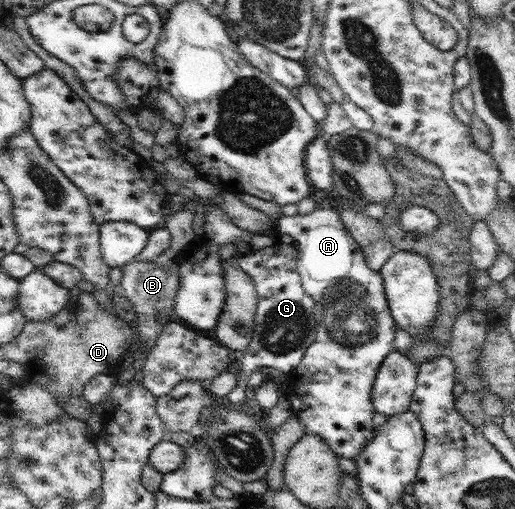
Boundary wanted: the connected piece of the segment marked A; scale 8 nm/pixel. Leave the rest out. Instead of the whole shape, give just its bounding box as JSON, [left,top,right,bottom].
[276,207,398,460]

